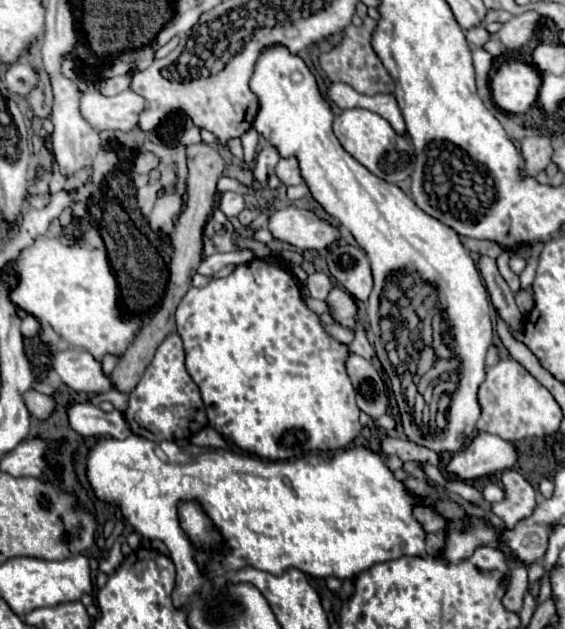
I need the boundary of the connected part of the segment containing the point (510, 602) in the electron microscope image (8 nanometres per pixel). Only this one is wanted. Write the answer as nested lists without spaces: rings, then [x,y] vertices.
[[[523,562],[519,566],[513,566],[509,576],[511,576],[511,582],[509,582],[507,594],[503,598],[503,604],[507,610],[519,612],[521,604],[523,604],[523,596],[527,592],[527,566]]]

